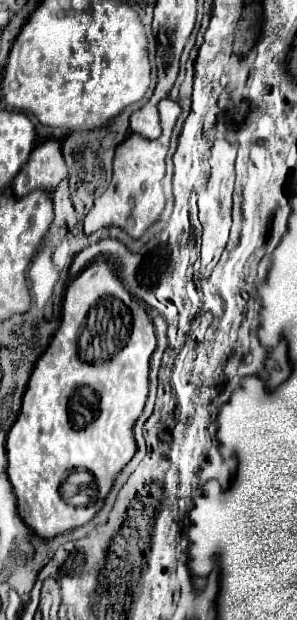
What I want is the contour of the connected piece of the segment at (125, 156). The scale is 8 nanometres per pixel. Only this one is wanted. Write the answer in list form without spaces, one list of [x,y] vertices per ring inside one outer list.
[[[163,99],[159,103],[159,117],[161,117],[161,127],[163,127],[161,137],[155,141],[147,141],[141,135],[131,133],[117,147],[115,161],[113,161],[113,179],[111,179],[107,191],[95,201],[93,209],[85,217],[87,235],[91,235],[103,227],[117,225],[129,237],[139,239],[161,217],[161,213],[165,209],[165,195],[163,195],[163,187],[161,187],[161,181],[165,177],[165,155],[167,155],[169,137],[171,137],[171,131],[175,127],[179,113],[181,113],[181,107],[175,101]]]

